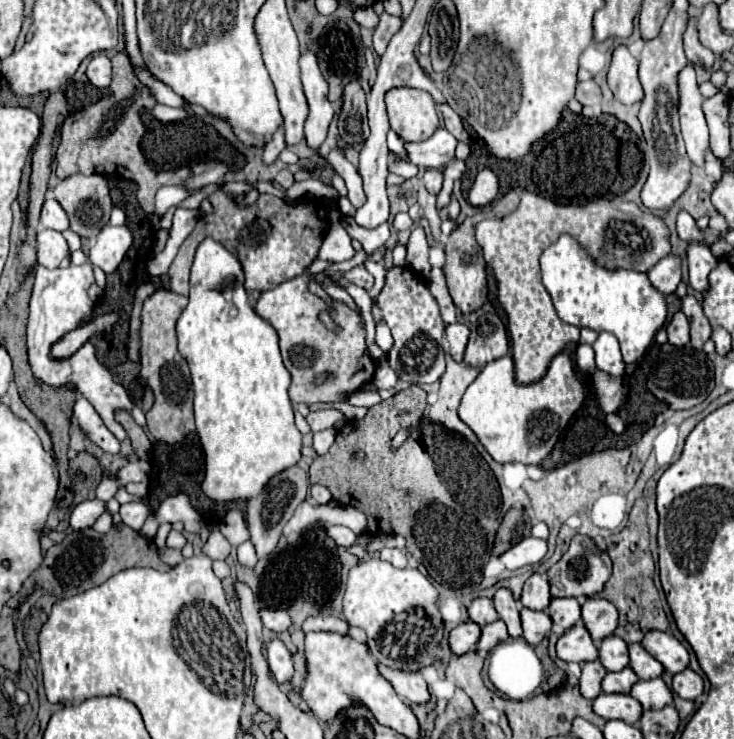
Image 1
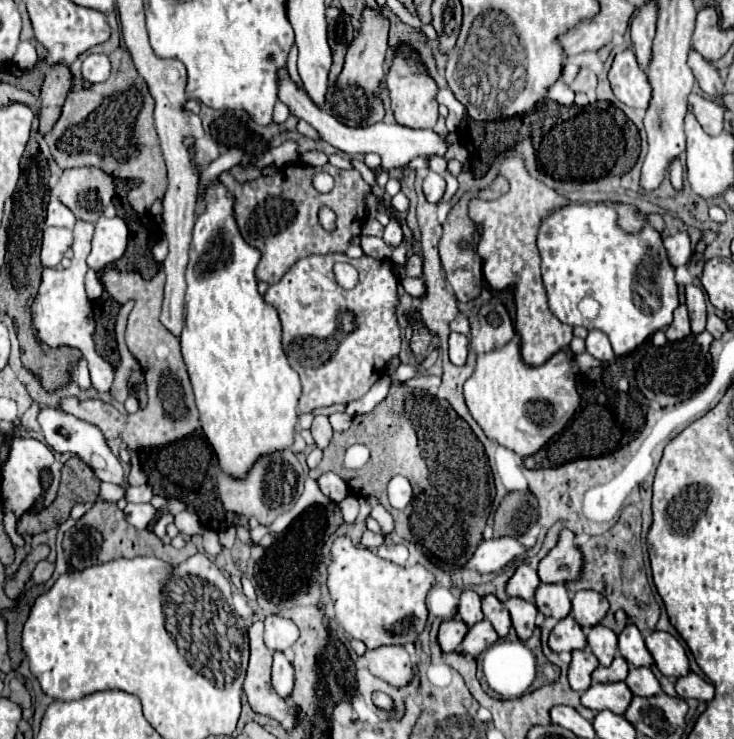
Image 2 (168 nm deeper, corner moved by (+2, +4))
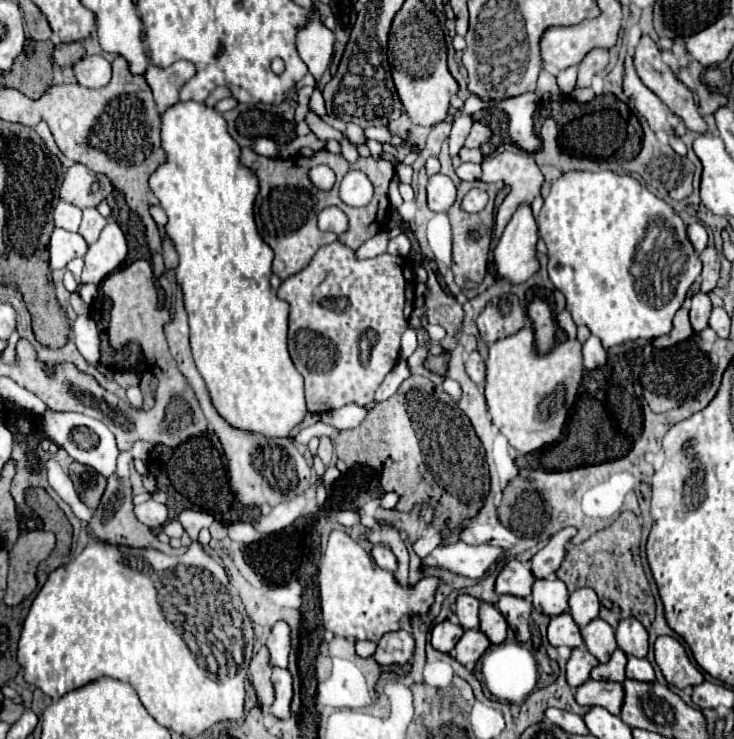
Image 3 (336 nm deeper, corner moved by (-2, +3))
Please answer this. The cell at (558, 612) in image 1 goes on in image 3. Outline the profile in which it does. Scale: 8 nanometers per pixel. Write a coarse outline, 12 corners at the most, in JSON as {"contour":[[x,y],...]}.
{"contour":[[557,577],[535,579],[535,611],[567,611],[569,591]]}

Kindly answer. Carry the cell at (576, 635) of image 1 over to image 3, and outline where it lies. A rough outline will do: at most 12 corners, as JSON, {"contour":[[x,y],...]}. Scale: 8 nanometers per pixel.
{"contour":[[569,613],[551,617],[547,639],[553,647],[581,647],[583,637]]}

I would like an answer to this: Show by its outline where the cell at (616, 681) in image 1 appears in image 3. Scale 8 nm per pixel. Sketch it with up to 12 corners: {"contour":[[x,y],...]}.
{"contour":[[621,649],[593,667],[591,679],[623,683],[627,655]]}

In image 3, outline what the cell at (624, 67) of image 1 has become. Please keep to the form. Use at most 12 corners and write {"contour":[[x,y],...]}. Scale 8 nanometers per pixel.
{"contour":[[625,61],[623,89],[653,133],[665,131],[679,155],[687,153],[675,135],[667,107],[643,85]]}

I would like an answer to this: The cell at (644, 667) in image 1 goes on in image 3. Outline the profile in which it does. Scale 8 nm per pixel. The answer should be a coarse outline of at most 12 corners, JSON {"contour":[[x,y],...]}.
{"contour":[[621,619],[615,629],[617,647],[645,657],[647,629],[635,619]]}

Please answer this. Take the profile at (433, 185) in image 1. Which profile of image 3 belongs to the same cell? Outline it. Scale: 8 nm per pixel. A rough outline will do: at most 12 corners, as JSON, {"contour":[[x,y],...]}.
{"contour":[[431,175],[427,203],[431,211],[449,211],[457,187],[447,175]]}

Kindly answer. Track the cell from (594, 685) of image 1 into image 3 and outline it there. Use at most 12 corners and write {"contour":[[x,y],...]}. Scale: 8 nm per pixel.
{"contour":[[585,645],[575,647],[567,661],[567,683],[579,687],[599,661]]}

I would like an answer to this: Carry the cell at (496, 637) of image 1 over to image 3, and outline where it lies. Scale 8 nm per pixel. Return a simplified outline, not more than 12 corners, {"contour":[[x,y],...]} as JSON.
{"contour":[[469,629],[455,645],[453,655],[473,669],[489,645],[481,631]]}

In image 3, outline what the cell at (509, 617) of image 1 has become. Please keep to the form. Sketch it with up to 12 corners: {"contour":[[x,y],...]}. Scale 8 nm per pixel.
{"contour":[[479,605],[479,631],[493,643],[507,637],[507,621],[495,605]]}

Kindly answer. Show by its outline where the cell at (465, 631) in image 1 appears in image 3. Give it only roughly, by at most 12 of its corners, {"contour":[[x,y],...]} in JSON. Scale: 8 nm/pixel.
{"contour":[[451,621],[437,623],[431,633],[433,649],[451,653],[463,629]]}

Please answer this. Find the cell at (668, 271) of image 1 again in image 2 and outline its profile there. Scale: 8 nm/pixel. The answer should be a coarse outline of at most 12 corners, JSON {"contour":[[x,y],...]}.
{"contour":[[685,232],[663,238],[669,264],[683,266],[693,252]]}

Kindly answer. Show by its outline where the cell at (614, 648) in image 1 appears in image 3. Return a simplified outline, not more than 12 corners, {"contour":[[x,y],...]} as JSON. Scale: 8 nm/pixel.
{"contour":[[603,619],[581,629],[583,643],[607,663],[617,649],[615,631]]}

